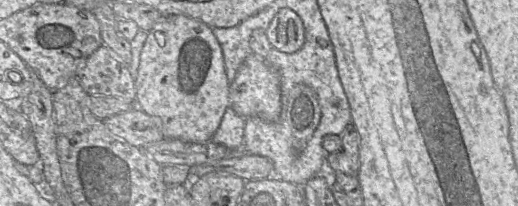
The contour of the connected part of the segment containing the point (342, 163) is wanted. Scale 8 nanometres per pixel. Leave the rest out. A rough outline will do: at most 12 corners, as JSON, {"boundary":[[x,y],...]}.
{"boundary":[[353,122],[340,138],[341,148],[327,154],[327,166],[357,177],[360,136]]}

